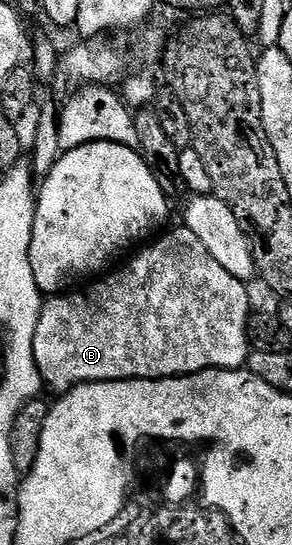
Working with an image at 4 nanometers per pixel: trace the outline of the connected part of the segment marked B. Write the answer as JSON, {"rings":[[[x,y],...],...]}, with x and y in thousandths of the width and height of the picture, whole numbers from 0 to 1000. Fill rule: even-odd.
{"rings":[[[637,417],[527,442],[503,446],[521,450],[493,448],[493,457],[397,501],[370,499],[349,512],[315,514],[301,530],[271,527],[253,536],[178,543],[151,558],[127,593],[120,657],[151,708],[188,725],[312,699],[548,699],[555,692],[644,692],[705,677],[829,679],[842,672],[846,585],[866,572],[849,525],[784,505],[702,461],[702,446]]]}

